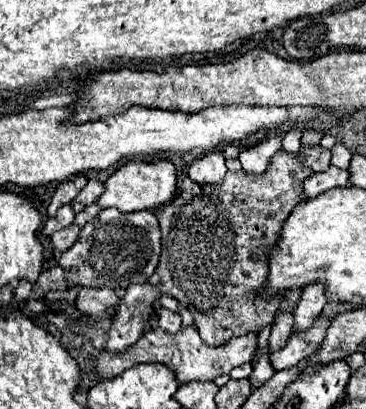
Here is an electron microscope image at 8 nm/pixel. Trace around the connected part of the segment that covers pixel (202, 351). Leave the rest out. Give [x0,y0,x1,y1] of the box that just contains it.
[97,327,257,385]

